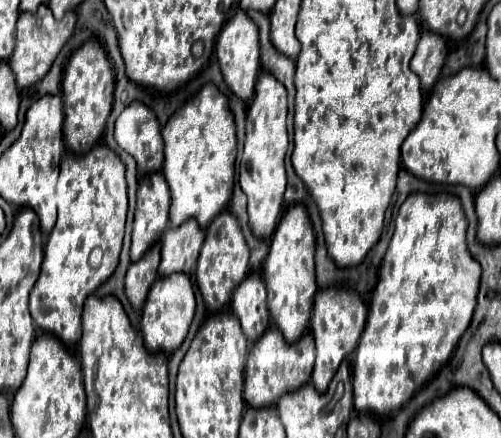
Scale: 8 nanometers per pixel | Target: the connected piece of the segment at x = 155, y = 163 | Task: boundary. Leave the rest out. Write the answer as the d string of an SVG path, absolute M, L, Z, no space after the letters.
M134 101L116 119L116 141L134 157L138 175L158 173L164 165L164 141L156 115L146 105Z

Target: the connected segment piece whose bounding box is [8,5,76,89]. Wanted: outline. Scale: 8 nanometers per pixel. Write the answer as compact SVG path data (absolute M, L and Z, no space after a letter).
M40 5L36 13L20 13L18 17L18 33L16 33L16 49L10 57L10 67L16 75L16 85L20 89L28 89L34 83L38 83L54 63L60 49L66 45L66 41L72 37L76 27L76 13L66 13L64 19L56 21L52 11L46 5Z

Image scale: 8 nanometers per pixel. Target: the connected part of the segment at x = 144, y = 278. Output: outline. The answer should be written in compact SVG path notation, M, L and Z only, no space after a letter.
M160 245L146 253L138 263L132 263L126 273L126 297L136 311L140 311L140 305L144 305L144 297L148 297L152 281L158 277L158 261Z

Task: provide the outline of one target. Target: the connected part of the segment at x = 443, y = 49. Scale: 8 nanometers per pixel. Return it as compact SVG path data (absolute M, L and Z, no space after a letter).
M424 29L418 41L418 49L410 63L412 71L420 77L420 85L424 91L432 91L446 57L448 57L446 39Z

